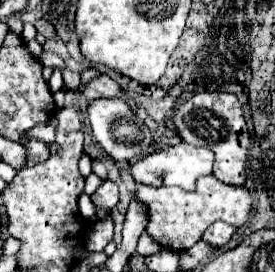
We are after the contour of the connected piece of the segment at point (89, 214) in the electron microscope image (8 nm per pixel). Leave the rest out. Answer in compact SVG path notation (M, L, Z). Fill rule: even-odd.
M81 193L81 195L79 195L79 211L81 211L81 217L83 217L87 223L95 223L95 221L97 221L95 205L93 205L93 201L89 199L87 193Z

